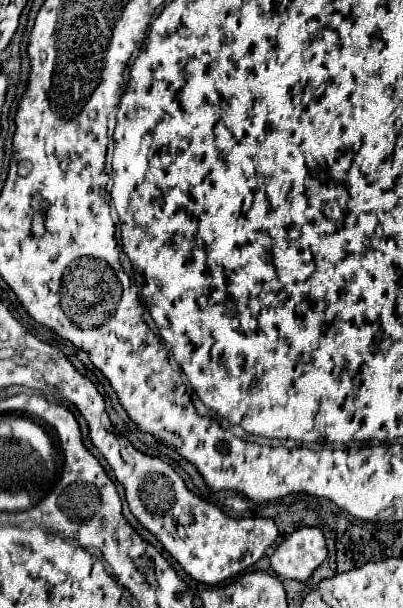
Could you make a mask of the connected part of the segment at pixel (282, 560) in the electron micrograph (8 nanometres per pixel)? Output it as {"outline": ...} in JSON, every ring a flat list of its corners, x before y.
{"outline":[[303,526,285,538,269,556,271,568,281,578,309,580,315,568,327,558,327,544,321,528]]}

